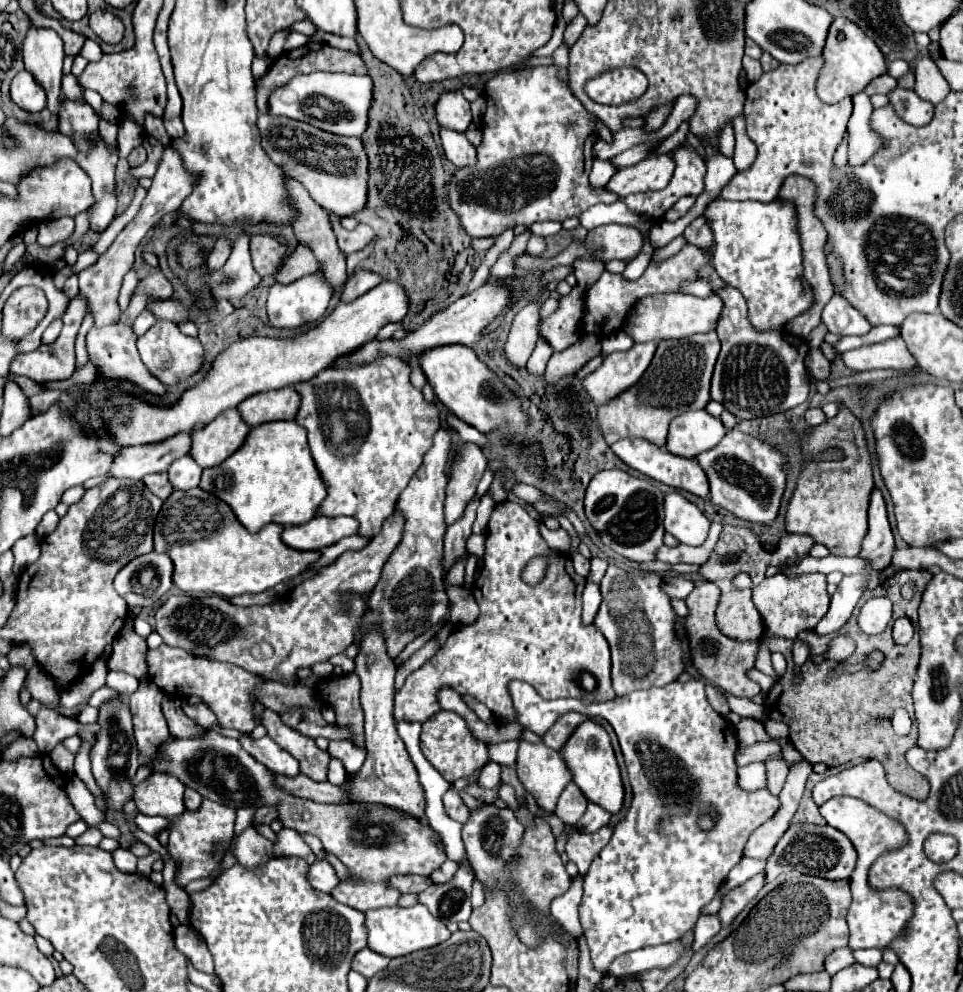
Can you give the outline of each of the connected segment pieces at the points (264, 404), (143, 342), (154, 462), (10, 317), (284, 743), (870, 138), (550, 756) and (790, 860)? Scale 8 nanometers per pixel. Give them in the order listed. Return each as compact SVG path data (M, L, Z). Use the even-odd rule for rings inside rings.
M294 386L268 390L248 396L238 404L242 420L248 426L258 426L272 420L294 420L300 406L300 396Z
M156 322L142 338L138 338L138 352L144 366L154 374L162 384L176 384L180 378L194 374L202 364L202 344L198 338L186 336L172 322Z
M178 434L164 442L146 444L146 446L130 446L120 448L114 456L112 466L108 470L108 478L134 478L140 480L146 474L166 472L168 466L188 454L190 450L190 434Z
M34 286L18 288L4 304L2 334L10 338L20 338L26 332L32 332L38 326L38 322L44 318L46 308L48 308L48 302L40 288L34 288Z
M264 710L262 724L268 730L268 736L286 752L290 752L300 762L300 772L310 776L316 782L326 782L328 772L328 760L330 754L326 750L320 750L316 742L304 734L298 734L298 730L286 726L280 722L280 716L272 710Z
M866 92L852 98L854 112L848 122L848 166L856 168L870 160L878 150L882 150L880 134L874 134L870 126L870 116L874 112L872 102Z
M520 740L516 772L524 788L544 810L554 810L560 792L572 780L562 756L556 750L546 748L544 742L532 744Z
M794 824L780 838L772 856L766 862L766 882L772 882L778 874L798 870L802 874L820 876L828 880L846 880L854 872L858 854L852 842L832 826L814 826L814 824Z

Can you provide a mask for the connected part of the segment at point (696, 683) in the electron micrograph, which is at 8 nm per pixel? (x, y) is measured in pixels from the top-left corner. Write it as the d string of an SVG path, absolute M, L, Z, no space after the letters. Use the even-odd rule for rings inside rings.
M698 678L684 684L670 682L662 688L636 690L634 694L594 706L584 706L572 698L544 700L530 684L518 680L510 682L508 688L516 710L516 722L534 734L544 736L560 714L576 710L586 716L606 718L622 746L634 800L626 816L614 826L610 844L590 864L590 870L584 876L584 896L580 902L580 924L592 952L594 968L604 976L606 966L622 954L682 938L686 930L694 928L700 908L712 900L728 872L742 860L750 834L774 818L780 808L778 796L772 796L768 788L746 792L738 786L738 766L734 758L738 738L734 734L734 724L726 722L710 708L704 694L704 682ZM708 812L716 812L716 820L710 830L702 830L698 818Z

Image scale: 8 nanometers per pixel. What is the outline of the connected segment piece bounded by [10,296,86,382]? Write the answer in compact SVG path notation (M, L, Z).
M74 298L70 300L68 304L68 310L64 314L64 328L62 328L62 334L58 336L58 340L50 346L40 346L38 350L34 352L28 352L28 354L20 354L12 360L10 364L10 372L14 374L22 374L22 376L28 376L36 382L56 382L56 380L68 380L72 374L74 374L74 340L76 340L76 334L78 334L78 328L84 320L84 314L86 314L86 302L82 298Z

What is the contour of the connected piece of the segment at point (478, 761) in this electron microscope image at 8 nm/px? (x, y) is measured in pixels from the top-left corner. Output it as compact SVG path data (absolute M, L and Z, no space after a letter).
M440 710L436 712L432 718L428 718L422 724L420 734L420 746L422 746L422 754L426 756L426 760L448 780L448 782L456 782L460 778L468 778L474 772L478 772L484 764L488 764L488 748L484 742L478 742L468 726L466 720L462 716L458 716L456 712L448 712L448 710Z

